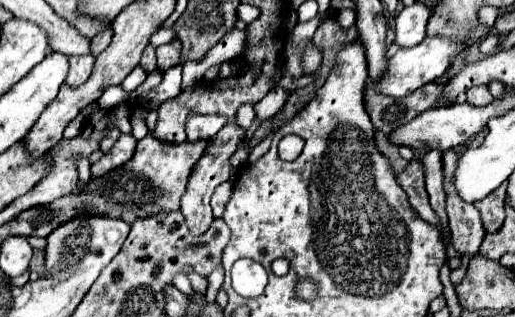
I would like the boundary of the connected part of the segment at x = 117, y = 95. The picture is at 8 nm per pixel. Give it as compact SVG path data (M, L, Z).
M114 85L108 87L103 95L97 100L98 105L103 109L113 109L121 101L128 99L129 95L126 93L121 85Z

